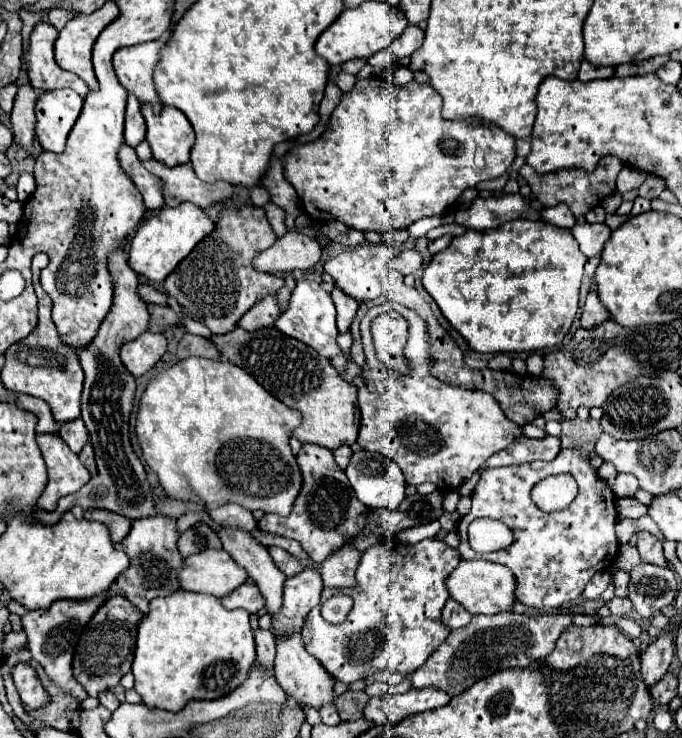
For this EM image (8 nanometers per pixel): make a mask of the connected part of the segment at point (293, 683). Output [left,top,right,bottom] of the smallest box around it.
[274,635,336,709]

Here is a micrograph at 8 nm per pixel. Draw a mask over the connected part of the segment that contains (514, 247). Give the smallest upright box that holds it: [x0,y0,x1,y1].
[424,219,586,353]

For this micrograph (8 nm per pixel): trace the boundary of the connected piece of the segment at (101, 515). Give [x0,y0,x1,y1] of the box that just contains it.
[84,509,132,543]

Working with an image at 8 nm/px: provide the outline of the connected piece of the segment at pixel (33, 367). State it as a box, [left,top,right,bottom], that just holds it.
[2,275,84,423]

